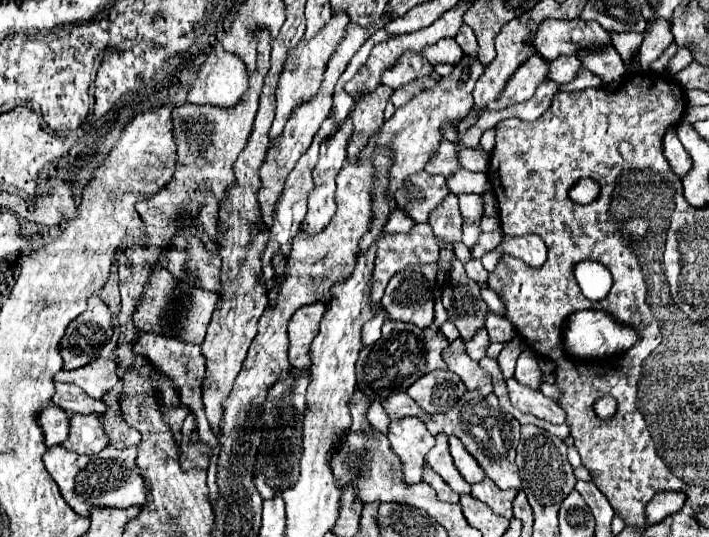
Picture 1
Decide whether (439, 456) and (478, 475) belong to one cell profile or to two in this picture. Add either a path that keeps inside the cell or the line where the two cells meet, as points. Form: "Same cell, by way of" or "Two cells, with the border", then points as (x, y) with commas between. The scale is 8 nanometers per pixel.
Two cells, with the border (448, 437), (448, 449), (450, 455), (453, 457), (453, 462), (455, 463), (457, 470), (461, 473), (461, 476), (463, 476), (463, 478), (471, 485)

